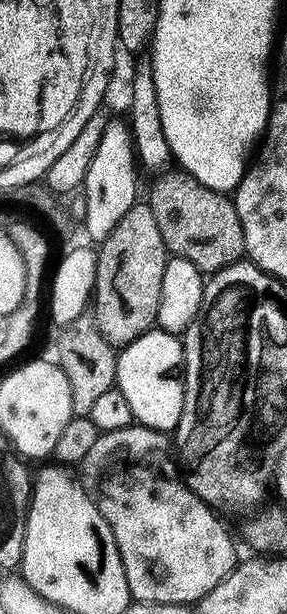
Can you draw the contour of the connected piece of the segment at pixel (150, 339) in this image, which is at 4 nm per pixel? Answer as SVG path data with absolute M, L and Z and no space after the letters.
M154 327L149 333L143 333L134 343L123 346L116 359L115 388L126 395L126 403L130 403L133 418L147 429L156 429L159 433L171 434L176 424L182 419L182 399L184 398L184 343L177 334L167 333L165 329Z

